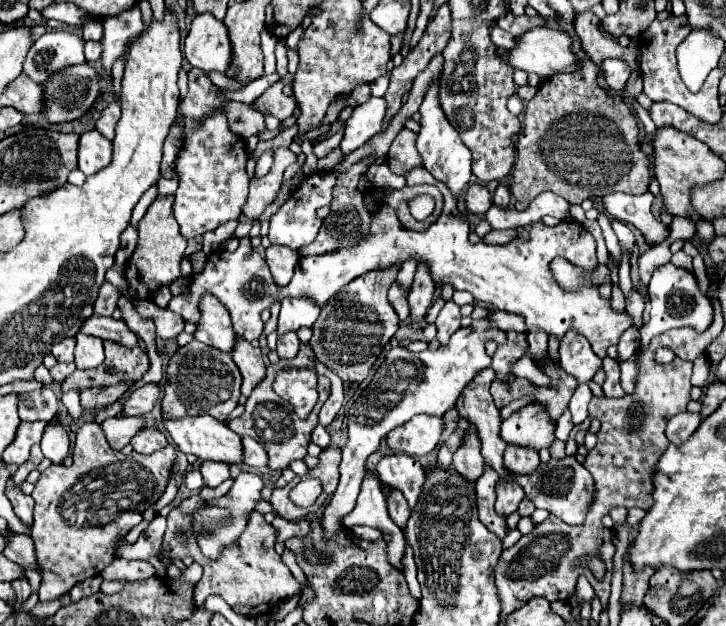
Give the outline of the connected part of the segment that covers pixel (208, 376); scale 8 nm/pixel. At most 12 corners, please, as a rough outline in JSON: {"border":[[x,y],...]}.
{"border":[[198,340],[170,358],[162,417],[238,406],[242,374],[232,356]]}

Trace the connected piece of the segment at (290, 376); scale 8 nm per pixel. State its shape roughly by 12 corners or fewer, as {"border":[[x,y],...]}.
{"border":[[280,370],[274,392],[306,418],[316,400],[316,370]]}

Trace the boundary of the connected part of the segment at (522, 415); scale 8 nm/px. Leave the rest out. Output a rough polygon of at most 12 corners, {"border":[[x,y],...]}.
{"border":[[542,404],[502,422],[506,444],[542,450],[554,426]]}

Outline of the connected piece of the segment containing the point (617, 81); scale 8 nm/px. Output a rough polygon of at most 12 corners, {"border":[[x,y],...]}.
{"border":[[622,58],[604,60],[602,70],[612,90],[622,90],[632,68]]}

